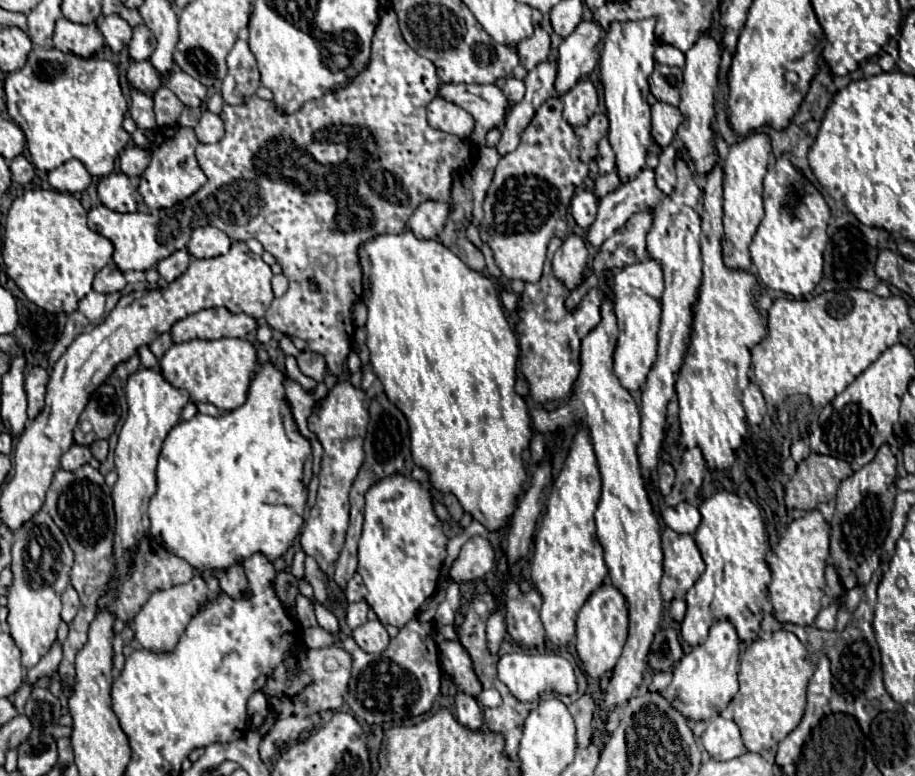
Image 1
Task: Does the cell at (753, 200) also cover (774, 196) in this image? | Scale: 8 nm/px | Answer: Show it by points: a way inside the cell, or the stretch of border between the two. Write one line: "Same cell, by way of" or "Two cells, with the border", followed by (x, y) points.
Two cells, with the border (753, 269), (749, 247), (764, 217), (763, 181), (770, 165)

